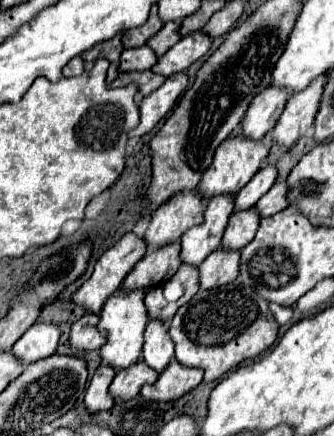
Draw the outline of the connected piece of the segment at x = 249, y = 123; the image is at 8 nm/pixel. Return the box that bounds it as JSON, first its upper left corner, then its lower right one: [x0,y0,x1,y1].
[239,87,291,139]

